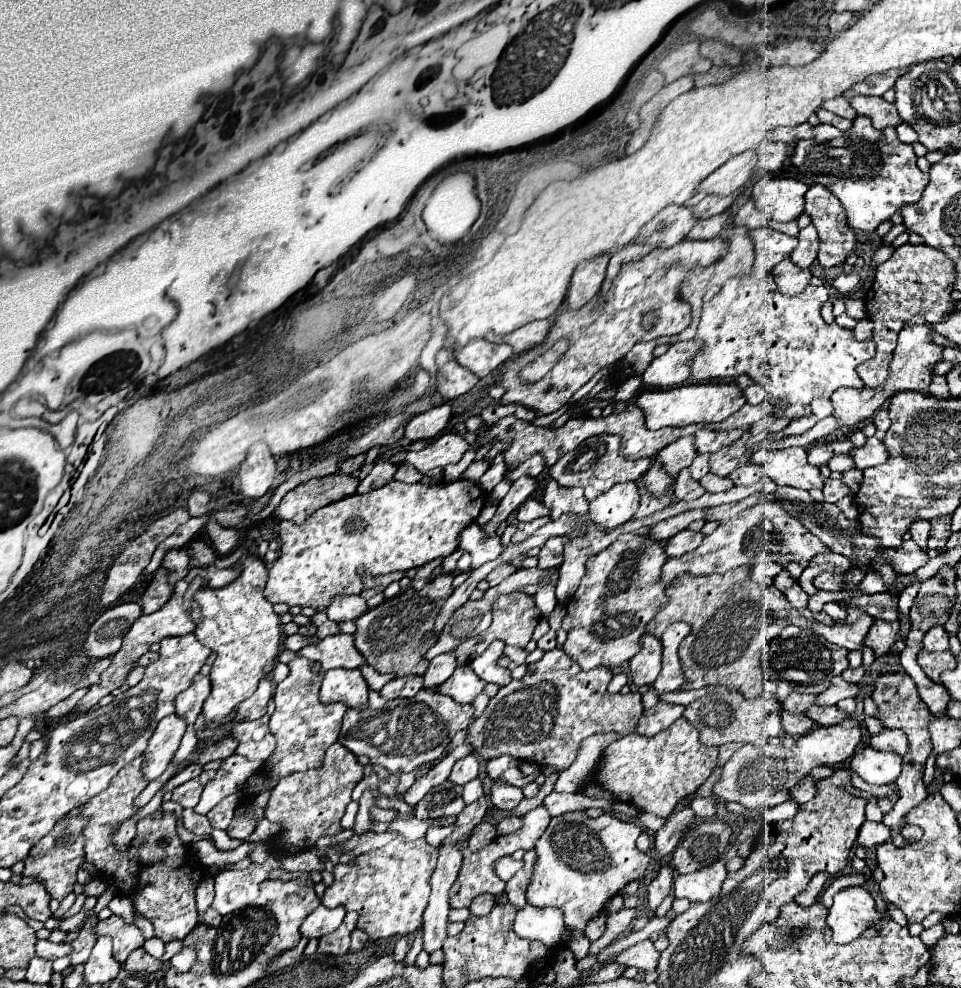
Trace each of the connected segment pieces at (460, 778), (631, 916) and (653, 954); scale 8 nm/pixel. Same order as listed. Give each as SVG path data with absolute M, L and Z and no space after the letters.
M468 754L466 758L460 758L460 760L454 764L452 772L450 772L450 780L452 780L454 784L460 784L460 786L468 784L468 782L474 780L476 776L478 776L478 760L476 760L474 754Z
M626 906L622 910L618 910L618 912L614 912L614 914L608 914L606 932L596 942L592 942L588 954L596 956L602 948L606 948L610 942L614 942L620 934L630 930L630 926L634 924L636 918L638 918L638 910L636 908L626 908Z
M644 940L644 942L638 942L638 944L630 946L628 950L620 952L620 954L616 956L616 962L618 962L618 964L624 964L624 966L636 966L636 968L648 972L648 970L656 968L658 956L660 956L660 954L656 952L654 944L652 944L650 940Z

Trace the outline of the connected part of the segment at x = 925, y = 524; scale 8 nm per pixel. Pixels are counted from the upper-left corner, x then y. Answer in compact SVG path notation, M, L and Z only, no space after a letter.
M916 520L916 522L912 522L910 534L912 534L912 540L914 540L922 550L926 550L926 548L928 548L928 546L926 546L926 540L928 540L928 536L930 536L930 522L928 522L928 520Z

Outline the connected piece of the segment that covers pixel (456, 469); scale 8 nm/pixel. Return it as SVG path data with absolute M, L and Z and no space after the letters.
M470 448L464 456L462 456L462 460L460 462L456 462L456 464L450 464L450 466L446 466L444 468L444 480L446 482L452 482L452 480L460 480L460 474L472 464L472 460L474 460L474 450Z

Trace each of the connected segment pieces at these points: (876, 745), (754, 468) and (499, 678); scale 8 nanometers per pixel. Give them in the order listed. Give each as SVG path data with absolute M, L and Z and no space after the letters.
M882 730L882 732L870 736L870 746L874 750L892 750L892 752L904 756L908 750L908 740L900 730Z
M748 462L746 466L742 466L742 468L738 468L738 470L734 470L734 472L728 474L728 478L730 478L736 486L750 486L750 484L758 482L762 476L764 476L762 466L752 464L752 462Z
M496 640L494 644L490 644L490 646L486 648L484 654L480 654L478 658L474 658L474 662L470 664L472 670L474 670L482 680L494 682L494 684L498 684L498 686L504 686L504 684L508 684L508 682L512 680L512 678L510 678L510 670L500 668L500 666L496 664L496 660L498 660L500 654L502 654L502 650L504 650L504 642L502 642L502 640Z

